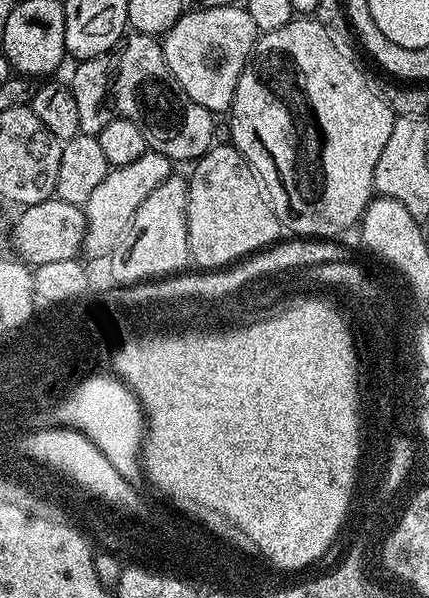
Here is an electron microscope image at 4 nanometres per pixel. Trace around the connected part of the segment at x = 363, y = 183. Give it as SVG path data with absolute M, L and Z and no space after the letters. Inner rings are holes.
M299 16L289 24L285 24L276 30L268 30L260 33L255 49L251 51L251 59L245 64L241 76L237 80L235 95L231 101L229 117L231 117L230 145L236 146L241 152L243 159L249 163L255 175L259 177L260 183L267 195L267 200L275 211L275 217L279 219L284 227L287 226L295 236L306 236L308 238L334 239L342 230L347 230L351 225L358 223L367 209L368 202L373 197L375 190L374 169L377 168L377 160L381 159L381 152L385 149L392 135L394 122L397 115L391 110L382 93L371 91L367 78L355 67L355 62L343 50L344 47L330 36L330 32L322 27L314 17Z

